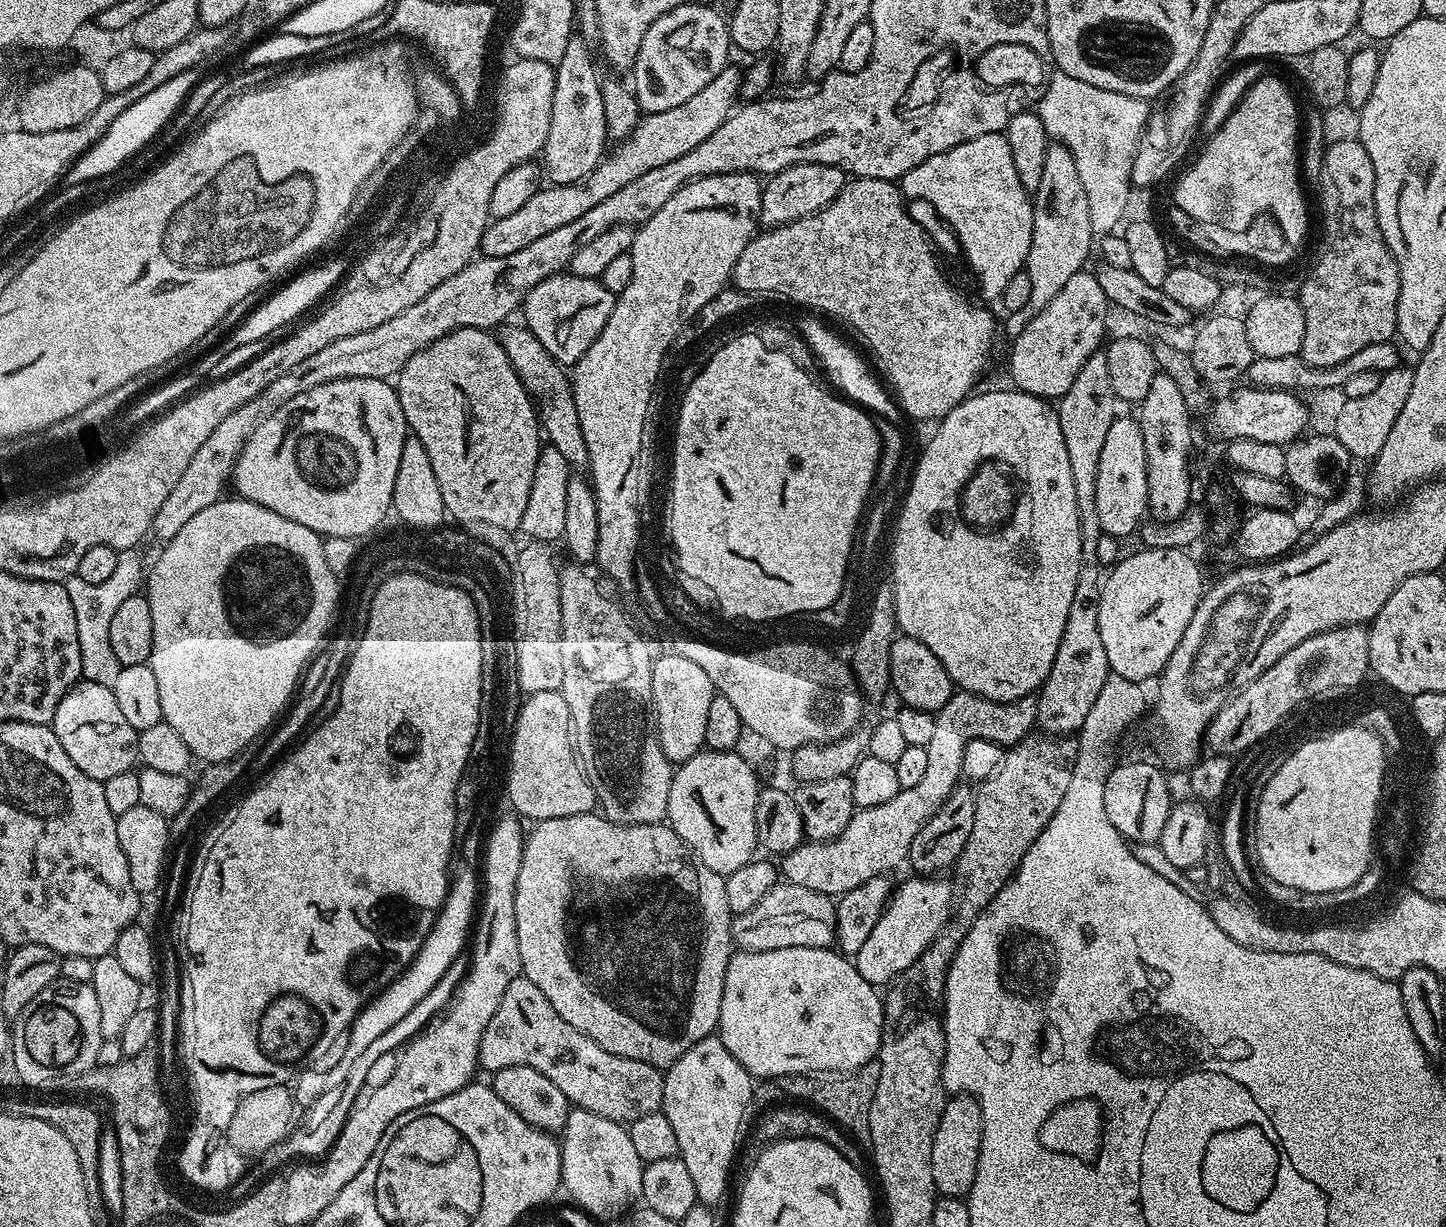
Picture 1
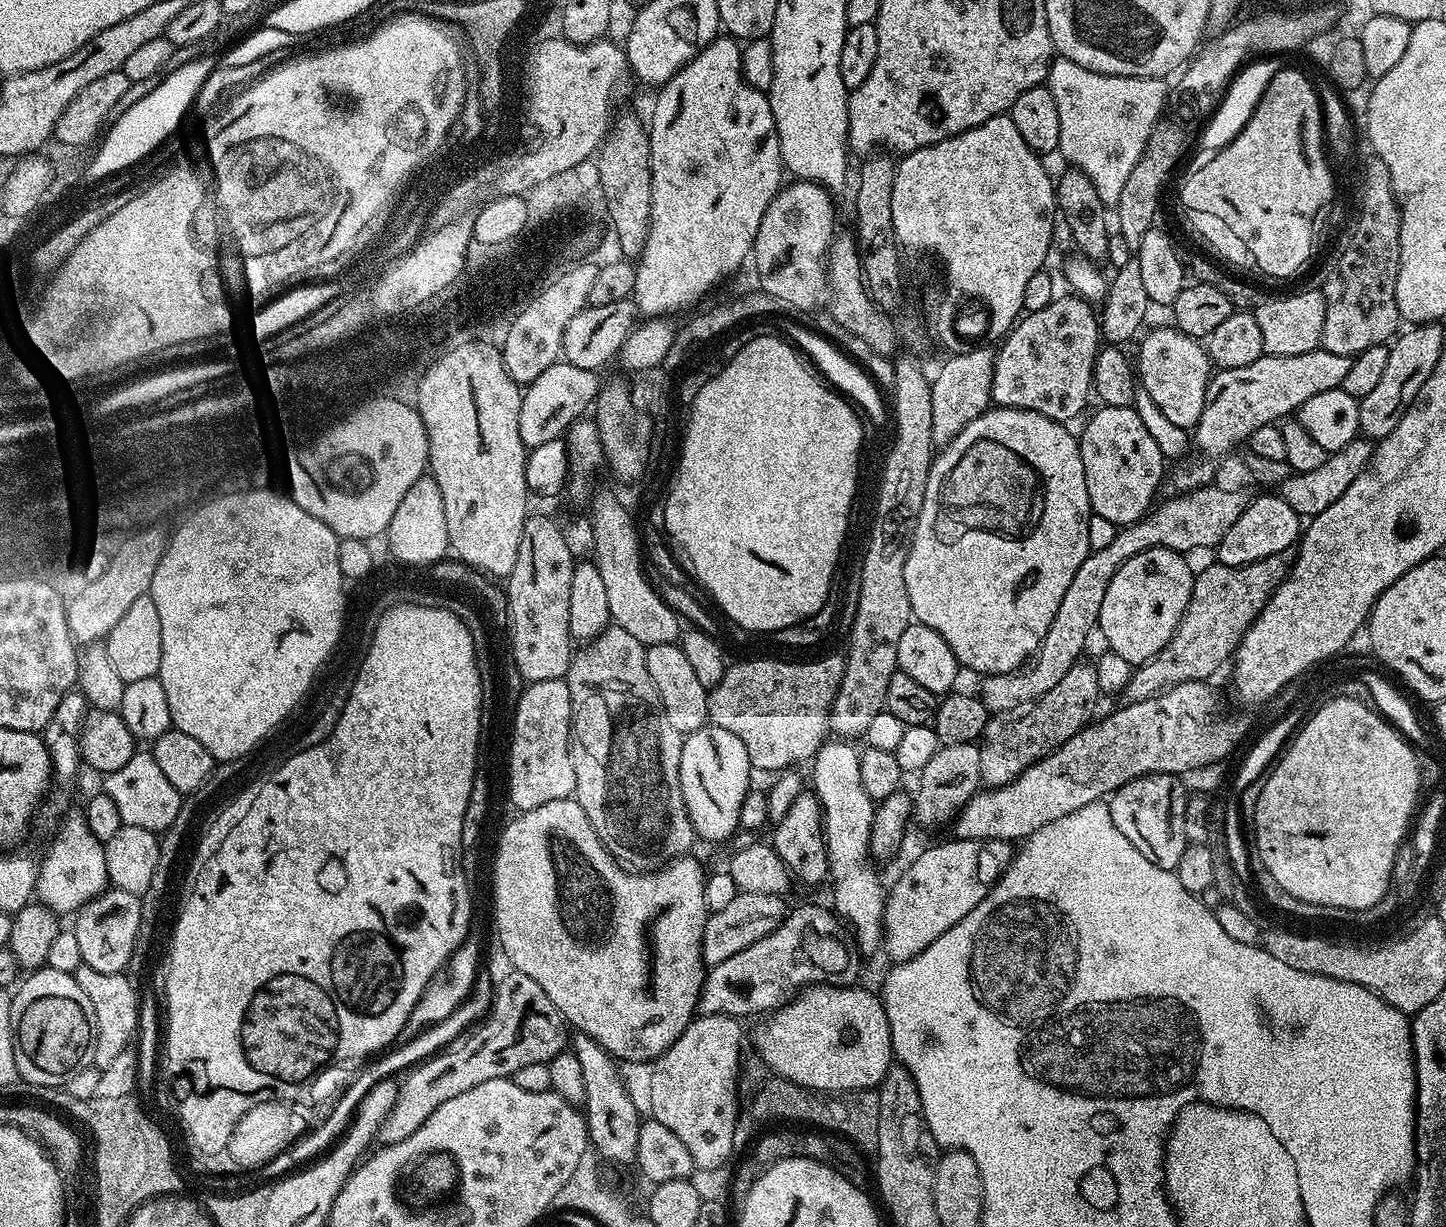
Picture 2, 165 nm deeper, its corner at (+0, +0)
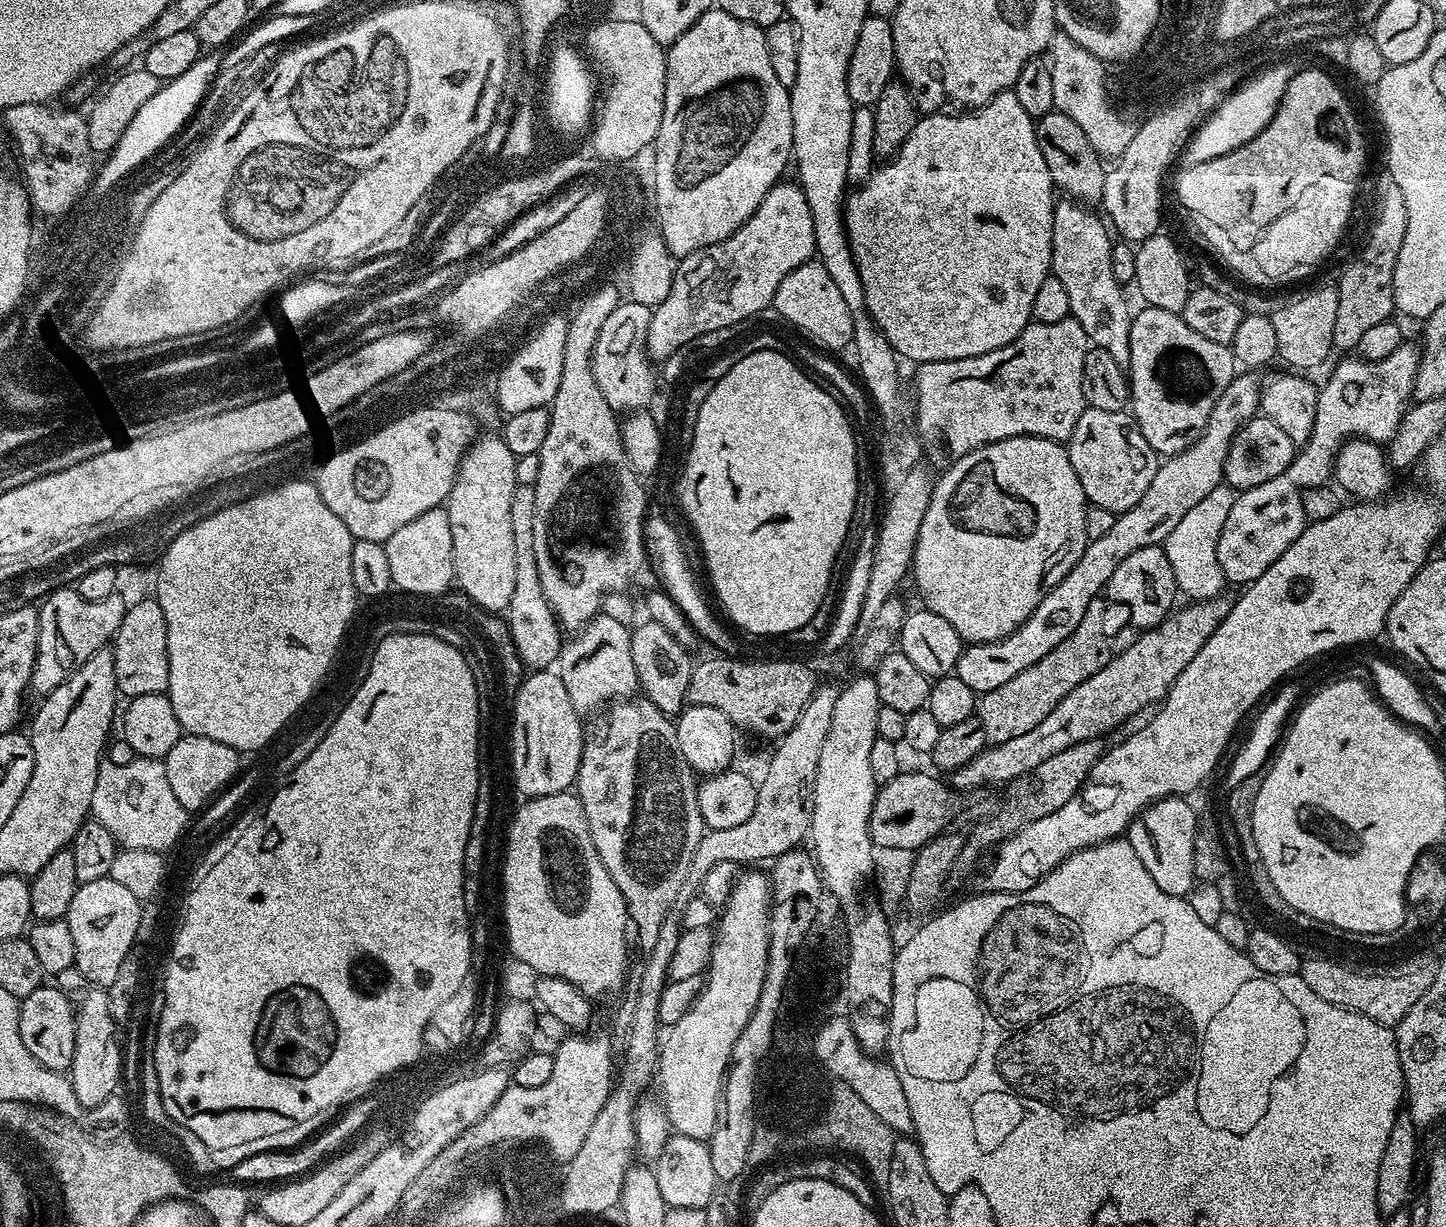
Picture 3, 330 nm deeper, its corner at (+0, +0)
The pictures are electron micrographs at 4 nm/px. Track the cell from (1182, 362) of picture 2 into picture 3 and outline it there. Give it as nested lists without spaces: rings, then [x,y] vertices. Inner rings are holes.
[[[1147,306],[1141,309],[1133,315],[1130,326],[1130,362],[1126,369],[1130,415],[1140,427],[1142,438],[1146,438],[1156,453],[1164,458],[1177,456],[1206,430],[1206,422],[1210,422],[1210,412],[1218,398],[1222,398],[1222,390],[1226,390],[1238,375],[1238,365],[1229,345],[1202,338],[1198,330],[1190,330],[1190,326],[1186,326],[1183,315]]]

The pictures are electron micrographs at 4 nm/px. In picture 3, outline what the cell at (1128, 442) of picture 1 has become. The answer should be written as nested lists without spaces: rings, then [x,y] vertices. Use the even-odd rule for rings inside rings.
[[[1085,407],[1082,418],[1074,426],[1074,434],[1066,441],[1070,466],[1074,466],[1074,474],[1078,474],[1078,482],[1082,482],[1085,501],[1089,505],[1097,504],[1102,510],[1122,513],[1130,510],[1150,490],[1150,482],[1154,482],[1154,474],[1158,467],[1158,453],[1142,438],[1140,427],[1127,411],[1111,412]]]

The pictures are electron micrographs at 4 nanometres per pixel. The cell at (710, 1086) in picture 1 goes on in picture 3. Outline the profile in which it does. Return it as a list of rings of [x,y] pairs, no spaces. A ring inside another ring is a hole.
[[[744,870],[736,877],[728,901],[723,905],[714,928],[714,939],[710,949],[710,959],[702,987],[696,993],[692,1004],[667,1029],[668,1037],[663,1037],[659,1045],[658,1082],[664,1112],[673,1133],[707,1141],[714,1134],[716,1099],[724,1085],[724,1074],[728,1070],[728,1060],[732,1057],[734,1042],[742,1034],[742,1026],[750,1022],[750,1014],[762,994],[762,982],[766,978],[768,961],[768,902],[770,899],[770,880],[760,872]]]

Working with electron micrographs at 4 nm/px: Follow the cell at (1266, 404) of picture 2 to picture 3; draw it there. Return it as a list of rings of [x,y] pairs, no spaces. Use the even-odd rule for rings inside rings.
[[[1244,370],[1233,378],[1230,386],[1222,390],[1222,398],[1218,398],[1214,410],[1210,412],[1210,422],[1206,422],[1203,434],[1186,450],[1182,450],[1177,456],[1167,457],[1157,467],[1154,482],[1150,482],[1150,490],[1142,494],[1133,508],[1119,513],[1114,527],[1102,534],[1102,538],[1089,540],[1082,558],[1078,558],[1078,562],[1066,573],[1062,582],[1049,588],[1042,602],[1038,602],[1038,606],[1030,614],[1030,618],[1022,622],[1022,626],[1018,626],[1001,640],[989,644],[968,644],[961,651],[954,675],[962,678],[962,682],[966,682],[966,686],[970,686],[970,690],[977,694],[998,690],[998,686],[1010,682],[1014,674],[1022,674],[1022,670],[1034,666],[1039,660],[1046,658],[1050,650],[1066,642],[1066,638],[1070,638],[1070,634],[1078,630],[1078,622],[1082,622],[1082,614],[1086,614],[1090,602],[1105,591],[1116,567],[1133,554],[1134,550],[1163,545],[1178,522],[1222,484],[1226,454],[1236,431],[1257,415],[1260,406],[1262,384],[1259,379],[1256,381],[1256,376],[1255,371]]]

